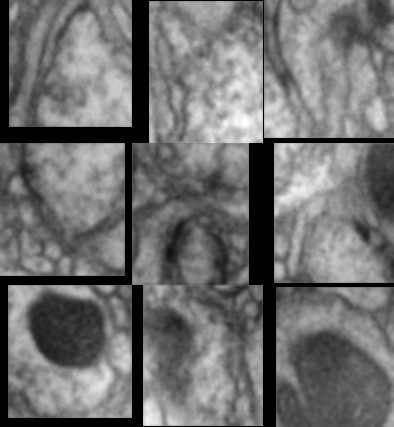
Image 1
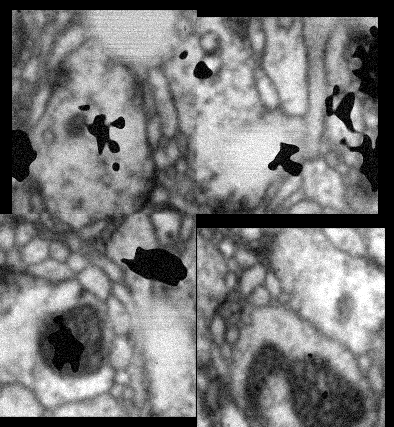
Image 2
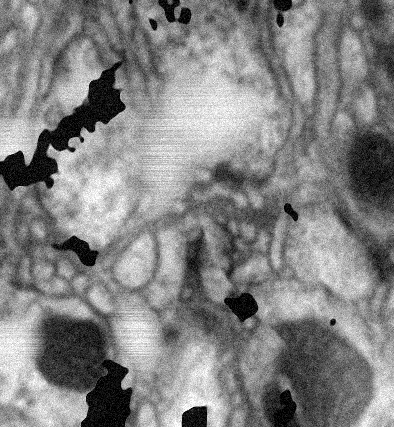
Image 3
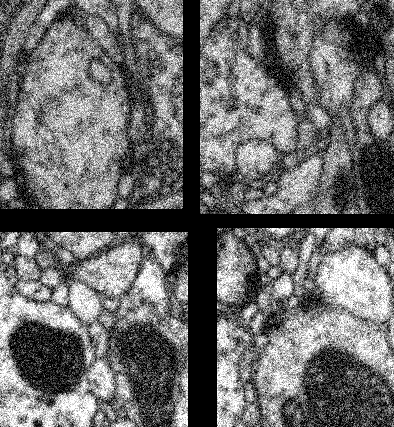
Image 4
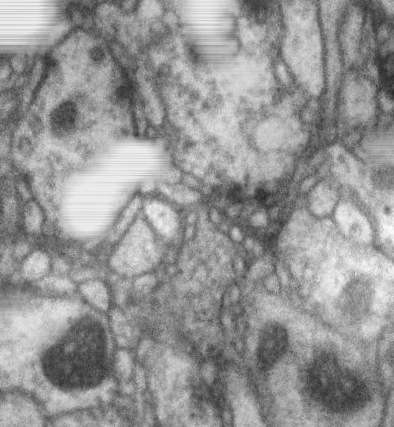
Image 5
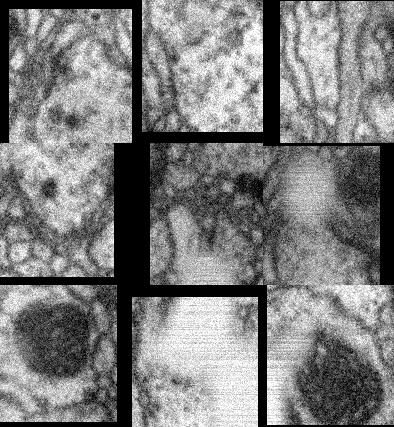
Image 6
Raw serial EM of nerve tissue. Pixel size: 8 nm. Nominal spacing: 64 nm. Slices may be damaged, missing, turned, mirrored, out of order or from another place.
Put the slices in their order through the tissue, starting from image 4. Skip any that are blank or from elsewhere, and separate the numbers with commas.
4, 1, 3, 6, 2, 5

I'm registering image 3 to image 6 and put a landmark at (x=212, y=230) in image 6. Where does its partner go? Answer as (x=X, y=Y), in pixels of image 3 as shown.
(x=200, y=241)

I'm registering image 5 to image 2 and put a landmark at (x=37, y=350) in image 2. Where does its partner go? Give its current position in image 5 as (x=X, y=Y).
(x=38, y=361)

